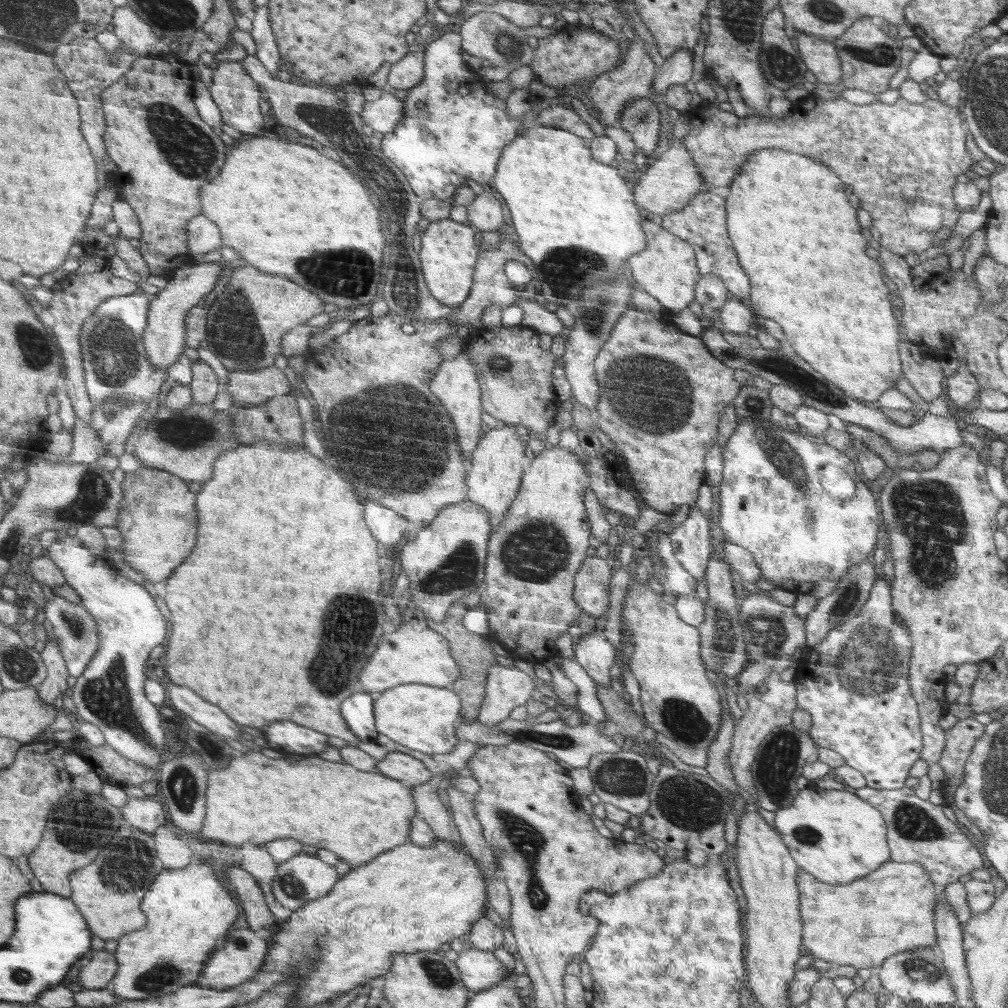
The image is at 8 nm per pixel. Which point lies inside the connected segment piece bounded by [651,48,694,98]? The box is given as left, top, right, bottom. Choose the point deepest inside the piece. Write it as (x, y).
(677, 69)

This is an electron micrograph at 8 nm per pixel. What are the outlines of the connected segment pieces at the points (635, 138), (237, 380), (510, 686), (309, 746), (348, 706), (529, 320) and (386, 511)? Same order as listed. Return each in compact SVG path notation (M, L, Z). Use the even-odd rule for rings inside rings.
M641 96L631 100L621 113L618 125L632 136L632 142L644 154L650 154L658 144L660 114L650 98Z
M274 365L248 372L230 372L229 383L224 389L234 398L239 408L267 403L282 394L290 394L289 381Z
M495 664L488 670L486 698L477 716L479 723L492 726L502 722L512 710L526 704L535 691L534 679L518 667Z
M280 722L260 729L264 734L262 746L266 744L278 752L290 754L318 755L329 744L323 732L297 725L295 722Z
M363 690L343 700L341 713L347 721L352 732L359 737L359 740L374 740L378 735L375 729L375 718L373 715L373 704L375 698L366 694Z
M518 299L515 302L518 308L522 308L523 318L521 324L539 333L546 333L552 337L565 334L562 321L556 314L548 311L544 305L535 300Z
M368 499L368 528L372 528L372 536L382 544L398 544L408 528L409 520L391 508L382 506L375 500Z

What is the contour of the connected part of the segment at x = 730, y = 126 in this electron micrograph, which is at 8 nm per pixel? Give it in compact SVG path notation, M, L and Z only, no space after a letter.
M810 95L795 103L790 114L783 118L773 114L739 117L720 109L715 101L703 99L698 105L692 106L687 115L690 131L682 142L694 157L704 182L710 186L728 187L739 175L739 166L742 168L756 151L782 149L813 156L828 164L828 168L836 172L844 184L854 188L854 196L862 198L860 208L864 208L872 218L874 234L880 234L876 237L881 246L903 257L911 252L918 255L928 252L928 248L934 248L934 238L939 231L955 226L963 214L957 208L955 184L960 182L960 176L964 176L965 172L972 172L977 163L976 154L972 156L972 148L968 148L966 143L969 128L964 112L944 104L933 95L923 103L912 103L897 97L894 103L884 104L876 100L868 105L852 104L842 96L825 100Z

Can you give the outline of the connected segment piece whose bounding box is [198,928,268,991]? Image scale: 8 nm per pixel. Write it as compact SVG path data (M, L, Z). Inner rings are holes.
M236 929L229 940L208 962L204 980L198 980L200 984L219 991L239 987L262 968L268 946L252 929Z

